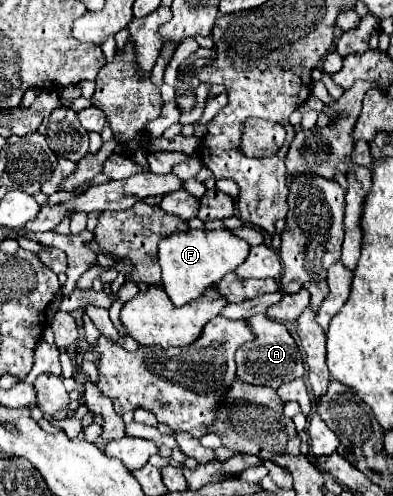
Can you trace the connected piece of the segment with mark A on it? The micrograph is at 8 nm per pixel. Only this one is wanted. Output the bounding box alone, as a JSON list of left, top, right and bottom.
[235,315,305,389]

